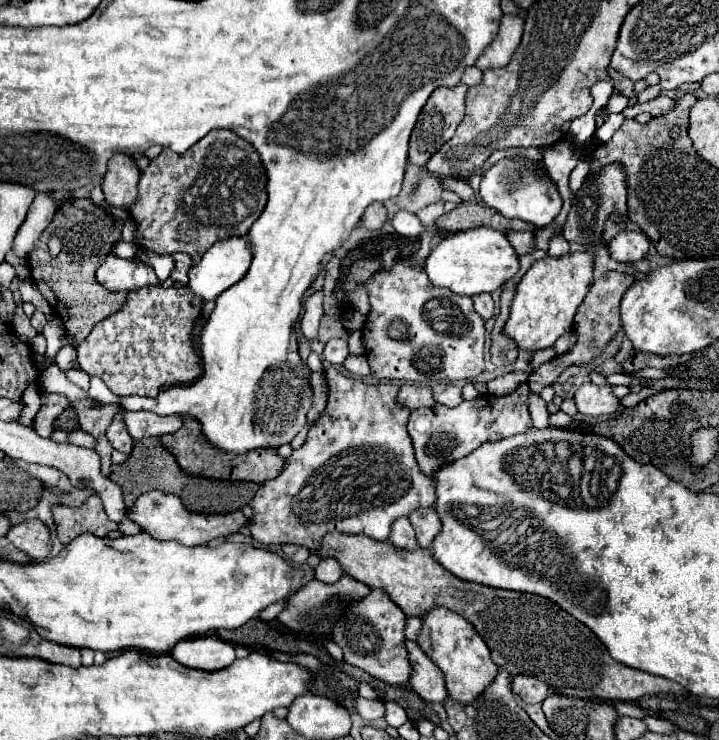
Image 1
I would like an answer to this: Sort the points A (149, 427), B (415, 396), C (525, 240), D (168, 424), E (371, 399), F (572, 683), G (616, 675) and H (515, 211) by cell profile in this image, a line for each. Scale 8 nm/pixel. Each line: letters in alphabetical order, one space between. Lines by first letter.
A D
B
C
E
F G
H

